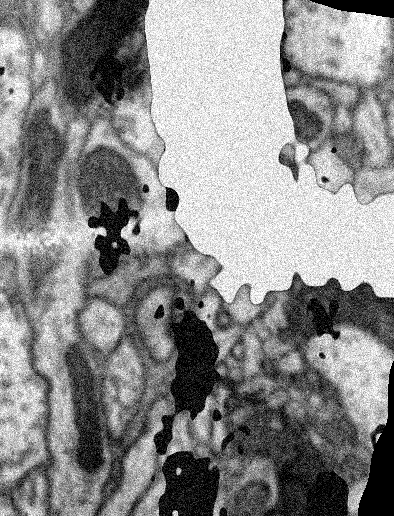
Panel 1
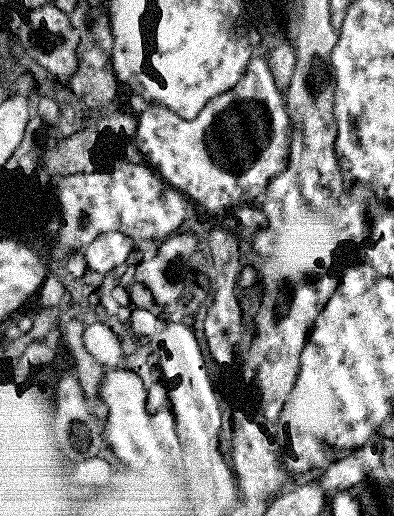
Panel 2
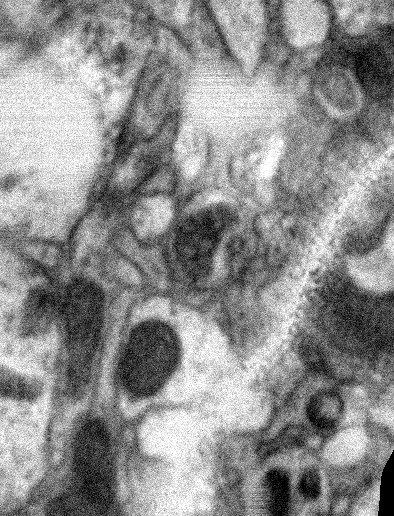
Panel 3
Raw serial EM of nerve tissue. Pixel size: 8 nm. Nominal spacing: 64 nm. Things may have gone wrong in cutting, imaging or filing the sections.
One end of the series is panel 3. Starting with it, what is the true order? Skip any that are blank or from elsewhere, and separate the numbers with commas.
3, 1, 2

